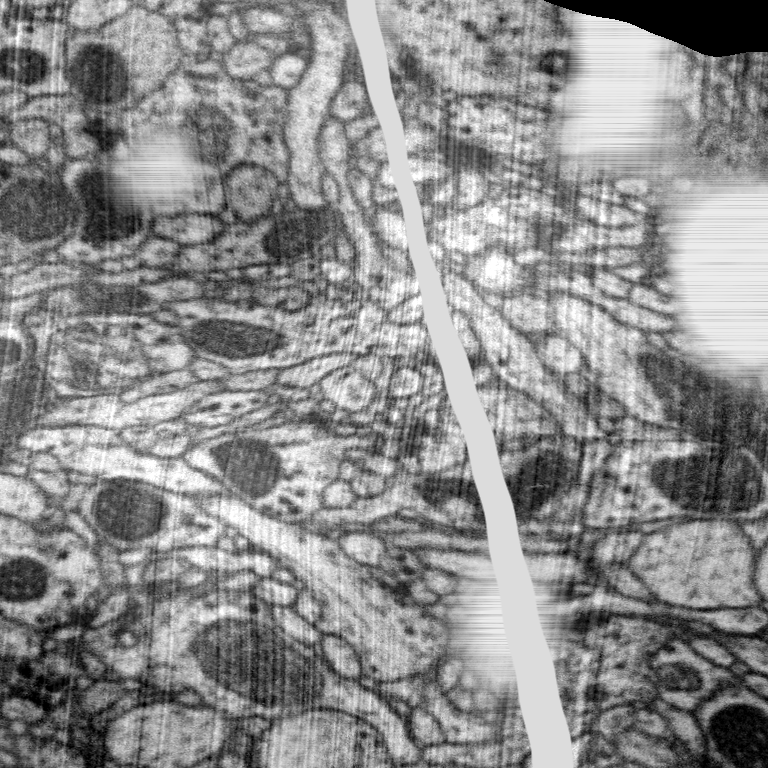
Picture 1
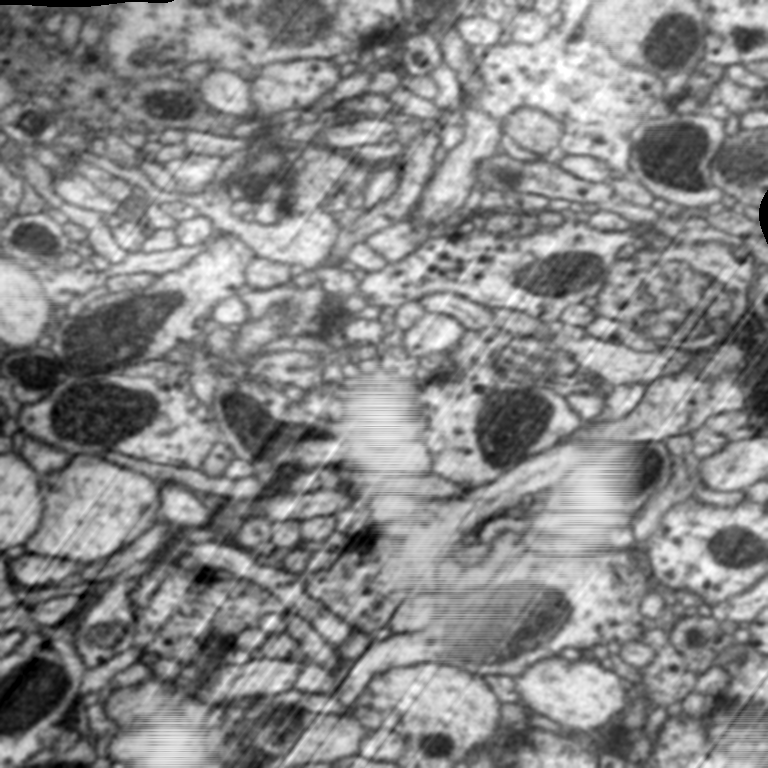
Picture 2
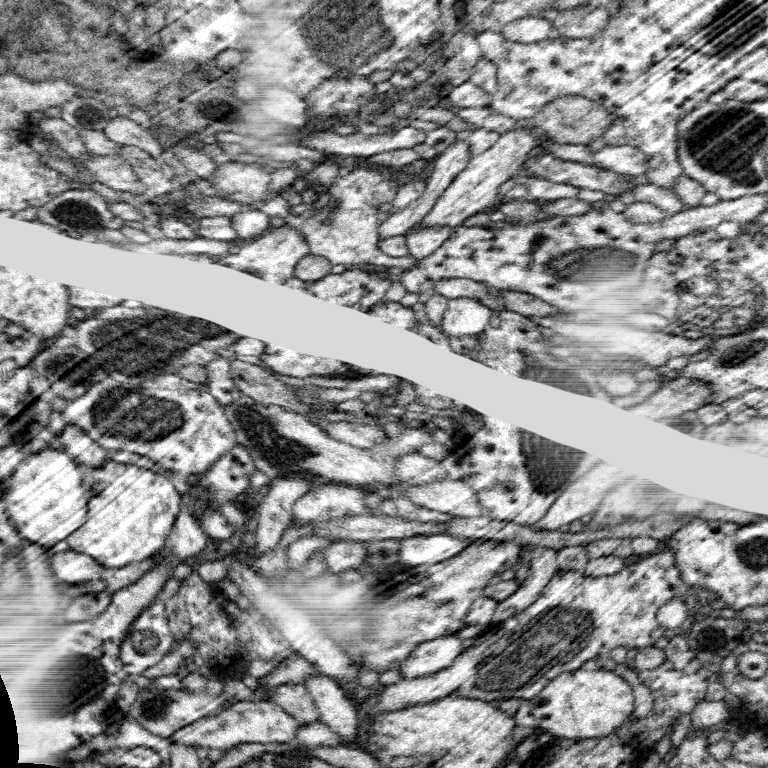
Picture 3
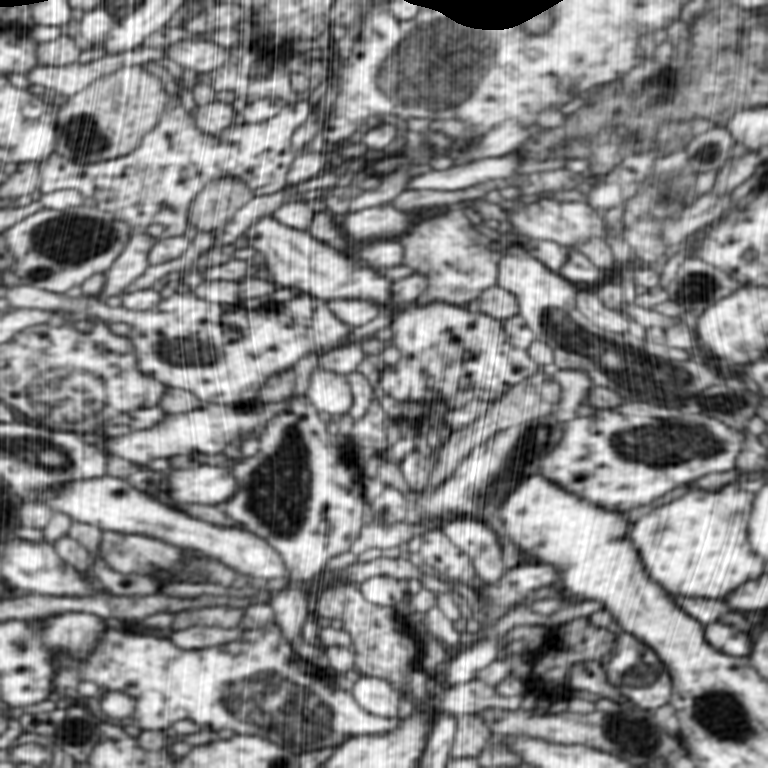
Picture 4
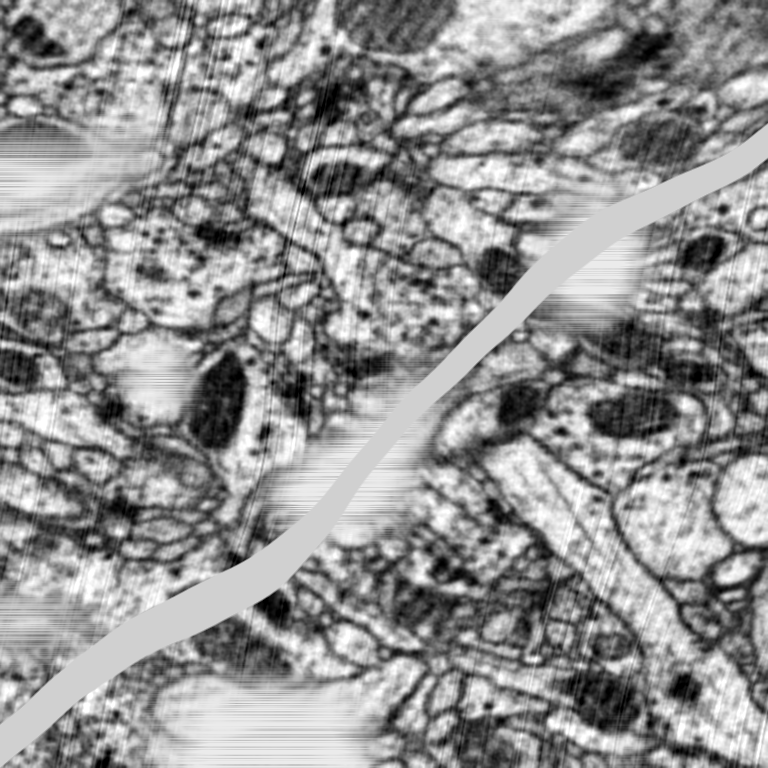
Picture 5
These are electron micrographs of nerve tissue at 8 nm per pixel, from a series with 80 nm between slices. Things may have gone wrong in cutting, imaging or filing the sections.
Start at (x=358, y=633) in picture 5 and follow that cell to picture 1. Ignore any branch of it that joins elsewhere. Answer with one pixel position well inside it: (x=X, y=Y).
(x=343, y=660)

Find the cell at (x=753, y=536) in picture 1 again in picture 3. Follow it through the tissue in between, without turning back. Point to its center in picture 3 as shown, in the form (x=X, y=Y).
(x=76, y=442)

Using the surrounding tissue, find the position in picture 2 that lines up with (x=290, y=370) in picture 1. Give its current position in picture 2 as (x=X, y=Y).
(x=494, y=311)

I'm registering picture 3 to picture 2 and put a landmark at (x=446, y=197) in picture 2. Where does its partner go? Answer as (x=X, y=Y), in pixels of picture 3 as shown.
(x=472, y=191)

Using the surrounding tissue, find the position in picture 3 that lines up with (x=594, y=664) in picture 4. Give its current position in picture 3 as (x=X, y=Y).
(x=188, y=634)

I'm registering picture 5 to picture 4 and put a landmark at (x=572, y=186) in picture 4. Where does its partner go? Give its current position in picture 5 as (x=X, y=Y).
(x=525, y=137)

